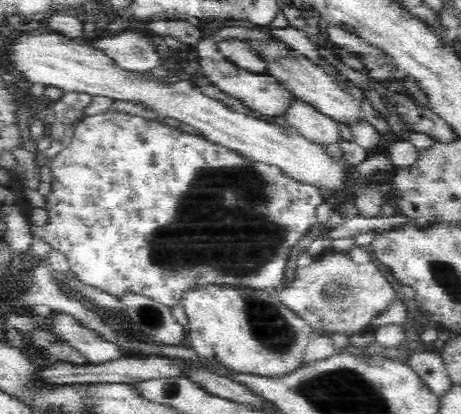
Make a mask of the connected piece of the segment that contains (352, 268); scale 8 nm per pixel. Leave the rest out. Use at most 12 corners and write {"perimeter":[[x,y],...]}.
{"perimeter":[[327,252],[276,294],[316,331],[363,331],[399,297],[375,264]]}

